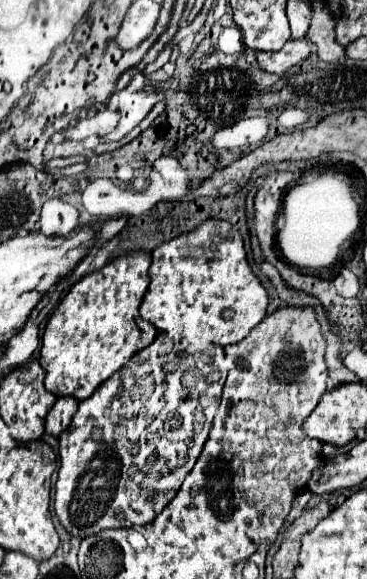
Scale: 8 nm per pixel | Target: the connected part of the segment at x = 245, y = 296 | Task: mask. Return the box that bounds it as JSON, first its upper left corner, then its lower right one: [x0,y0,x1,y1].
[139,219,269,347]

